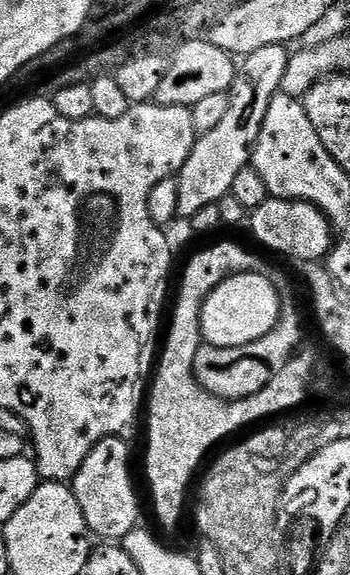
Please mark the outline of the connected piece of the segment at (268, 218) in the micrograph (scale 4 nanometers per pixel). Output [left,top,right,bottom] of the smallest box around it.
[248,198,332,262]

